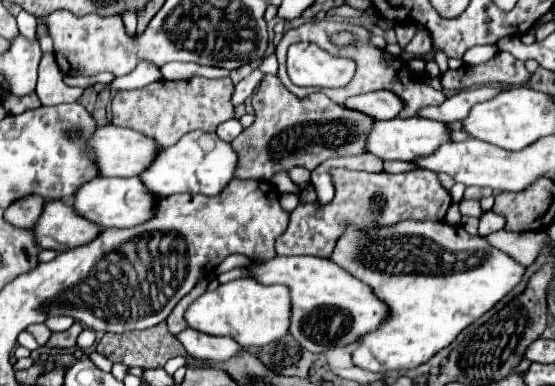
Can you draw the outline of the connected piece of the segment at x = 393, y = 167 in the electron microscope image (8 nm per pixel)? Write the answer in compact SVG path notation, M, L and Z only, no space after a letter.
M384 162L384 172L410 172L410 170L416 170L416 164L412 162Z

